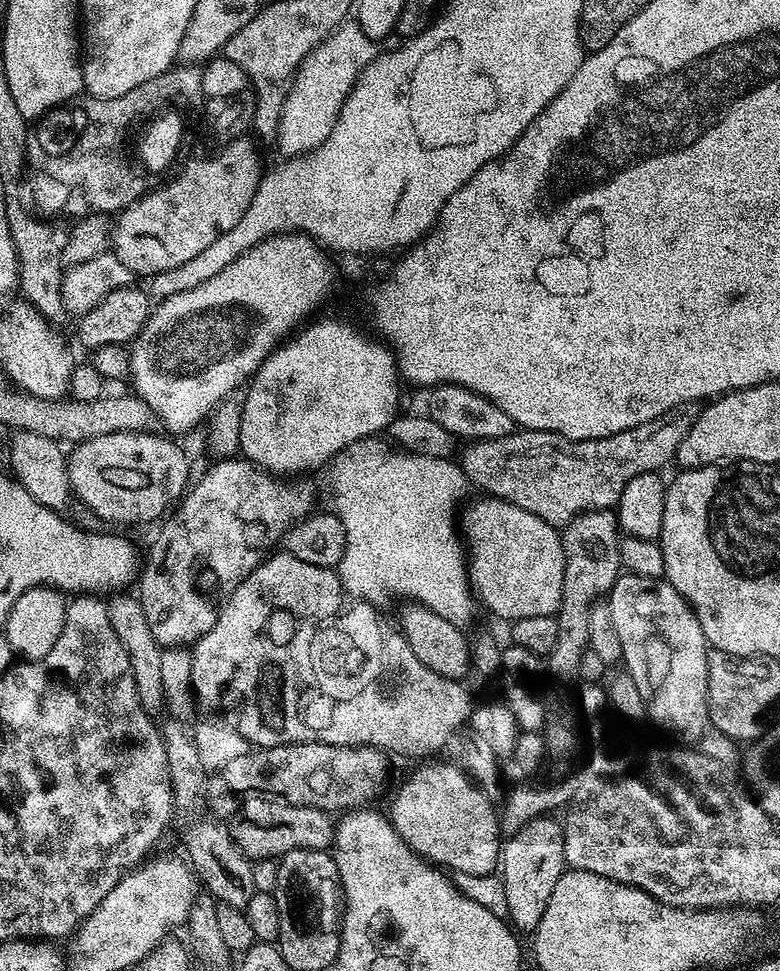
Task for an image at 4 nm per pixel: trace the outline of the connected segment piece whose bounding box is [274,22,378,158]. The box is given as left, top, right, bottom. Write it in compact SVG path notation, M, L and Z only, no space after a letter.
M355 22L338 25L309 56L301 62L288 91L288 98L280 111L279 126L274 143L281 157L307 155L326 140L337 121L338 114L355 86L357 78L370 66L378 54L377 41L371 40Z

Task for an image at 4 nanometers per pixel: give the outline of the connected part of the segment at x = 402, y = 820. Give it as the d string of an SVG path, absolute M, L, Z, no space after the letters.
M435 760L421 763L421 768L414 769L397 786L386 807L388 819L396 833L425 860L452 868L453 873L493 875L502 851L502 833L493 801L456 764Z

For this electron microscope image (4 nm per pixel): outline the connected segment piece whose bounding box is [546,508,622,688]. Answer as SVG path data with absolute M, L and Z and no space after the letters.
M599 508L575 516L563 525L560 541L564 551L564 581L562 582L562 602L555 618L558 622L558 639L554 650L546 657L546 668L556 679L560 688L568 688L577 683L580 674L582 654L589 651L590 610L597 602L607 597L616 579L622 575L620 567L620 541L622 533L616 521L615 511Z

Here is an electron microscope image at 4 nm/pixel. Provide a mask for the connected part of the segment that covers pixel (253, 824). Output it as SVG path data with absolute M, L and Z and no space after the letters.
M259 794L245 796L243 804L230 817L230 831L234 842L253 861L276 860L290 850L309 848L328 850L336 838L336 824L327 812L314 806L294 806L285 804L279 798L269 798Z

